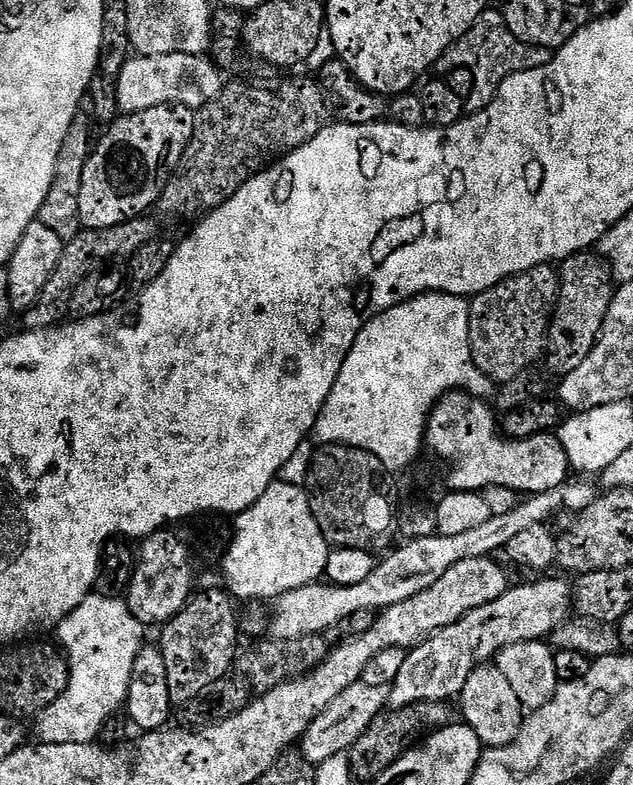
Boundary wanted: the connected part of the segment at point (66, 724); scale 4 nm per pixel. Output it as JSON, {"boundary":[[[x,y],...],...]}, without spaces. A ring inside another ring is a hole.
{"boundary":[[[94,630],[76,632],[76,636],[84,636],[84,640],[76,640],[76,644],[72,644],[72,661],[68,663],[70,669],[68,691],[54,702],[56,708],[52,707],[52,712],[44,716],[43,743],[46,744],[93,743],[92,732],[97,732],[96,728],[99,728],[102,733],[105,731],[105,728],[100,725],[100,720],[105,720],[104,716],[112,720],[108,712],[116,716],[112,708],[120,712],[116,704],[124,708],[120,700],[128,698],[128,688],[131,686],[135,662],[124,662],[124,658],[112,658],[112,662],[102,660],[102,656],[106,656],[104,642],[96,640]]]}

